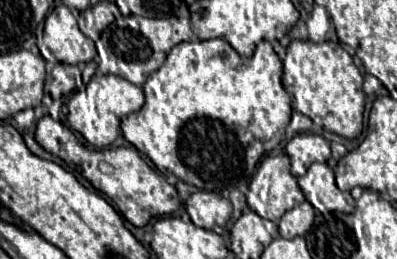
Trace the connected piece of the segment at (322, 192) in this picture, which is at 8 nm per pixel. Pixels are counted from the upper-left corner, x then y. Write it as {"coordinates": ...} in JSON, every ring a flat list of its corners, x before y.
{"coordinates":[[312,164,308,168,308,172,298,178,298,184,306,196,306,200,322,210,322,212,344,212,350,214,354,212,354,206,350,206,344,198,344,194,338,190,336,182,334,182,334,172,326,166,326,164]]}

